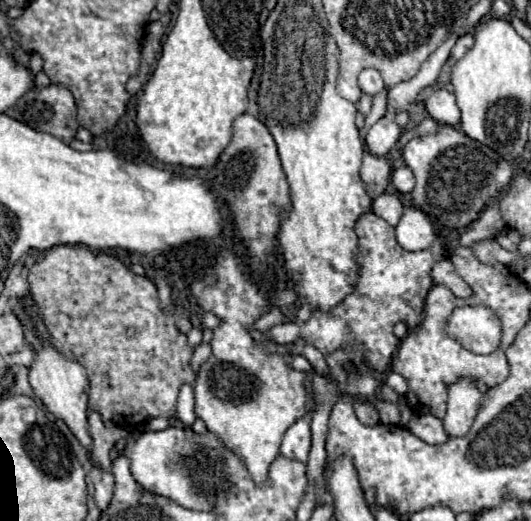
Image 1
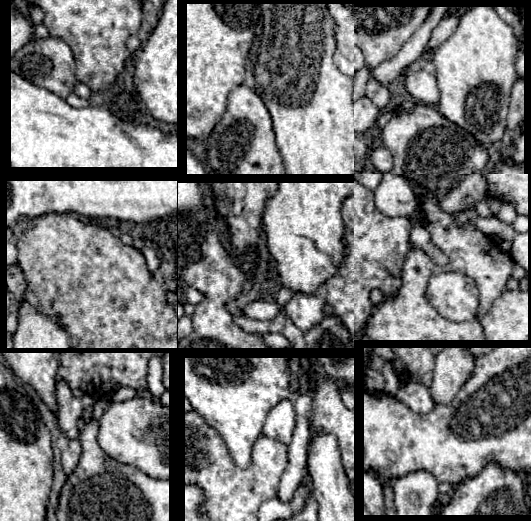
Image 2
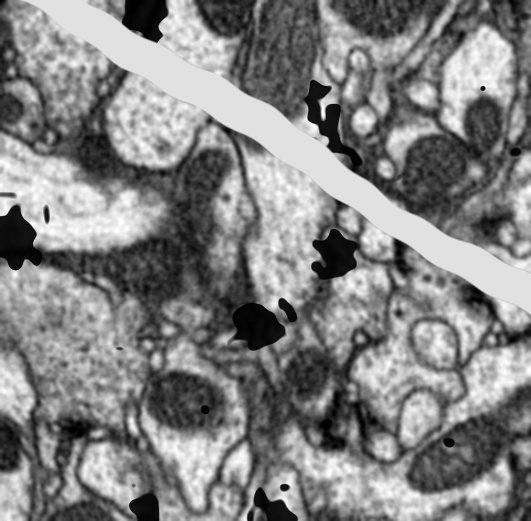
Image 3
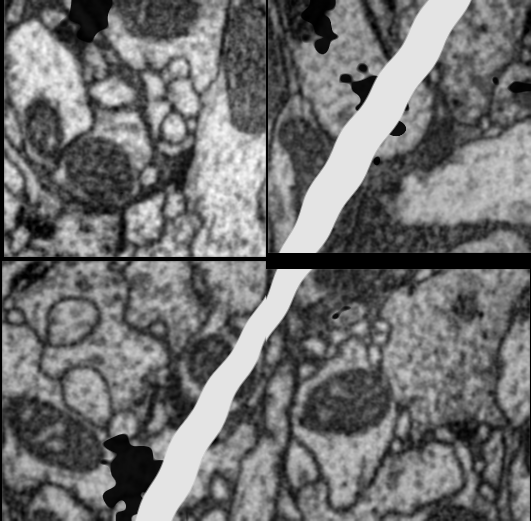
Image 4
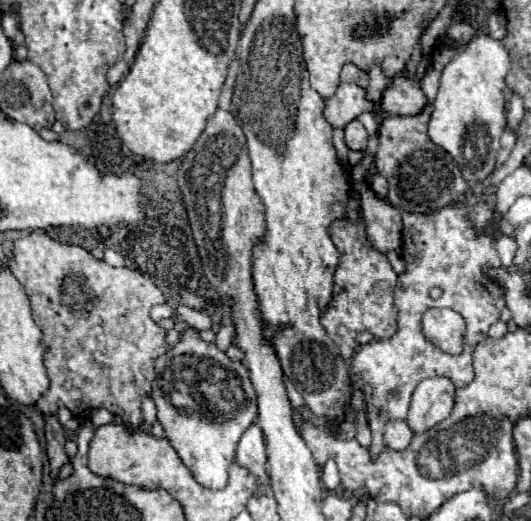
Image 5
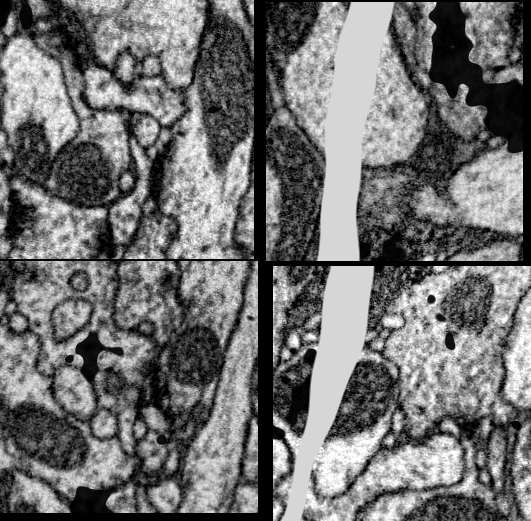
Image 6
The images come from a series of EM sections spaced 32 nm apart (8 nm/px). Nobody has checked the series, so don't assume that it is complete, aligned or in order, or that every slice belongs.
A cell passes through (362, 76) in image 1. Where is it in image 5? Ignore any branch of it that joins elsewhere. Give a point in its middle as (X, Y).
(350, 73)

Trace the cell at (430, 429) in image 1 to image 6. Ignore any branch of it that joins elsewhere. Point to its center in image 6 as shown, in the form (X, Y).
(103, 423)

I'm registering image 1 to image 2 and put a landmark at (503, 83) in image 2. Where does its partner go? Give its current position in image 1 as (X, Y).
(523, 99)

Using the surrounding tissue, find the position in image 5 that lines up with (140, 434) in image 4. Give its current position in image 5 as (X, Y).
(378, 442)

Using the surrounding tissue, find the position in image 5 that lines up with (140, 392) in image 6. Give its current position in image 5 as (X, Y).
(366, 403)

